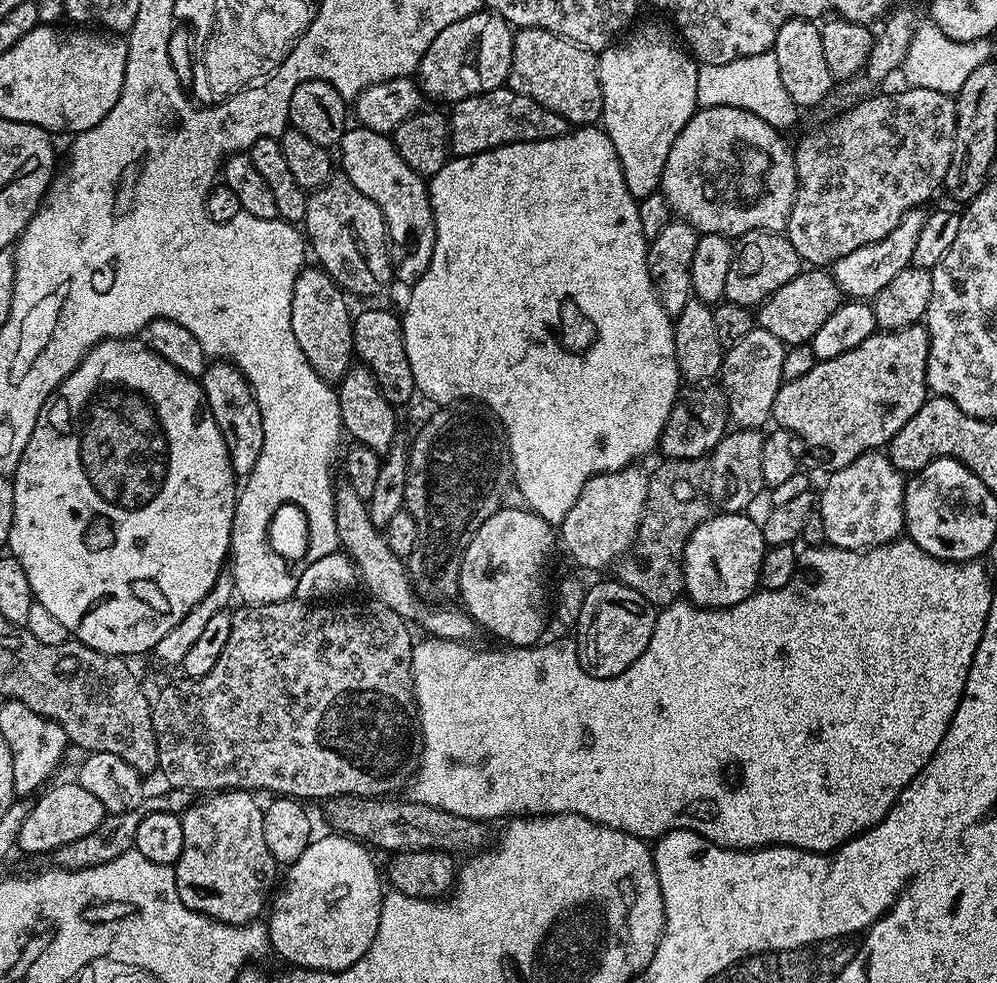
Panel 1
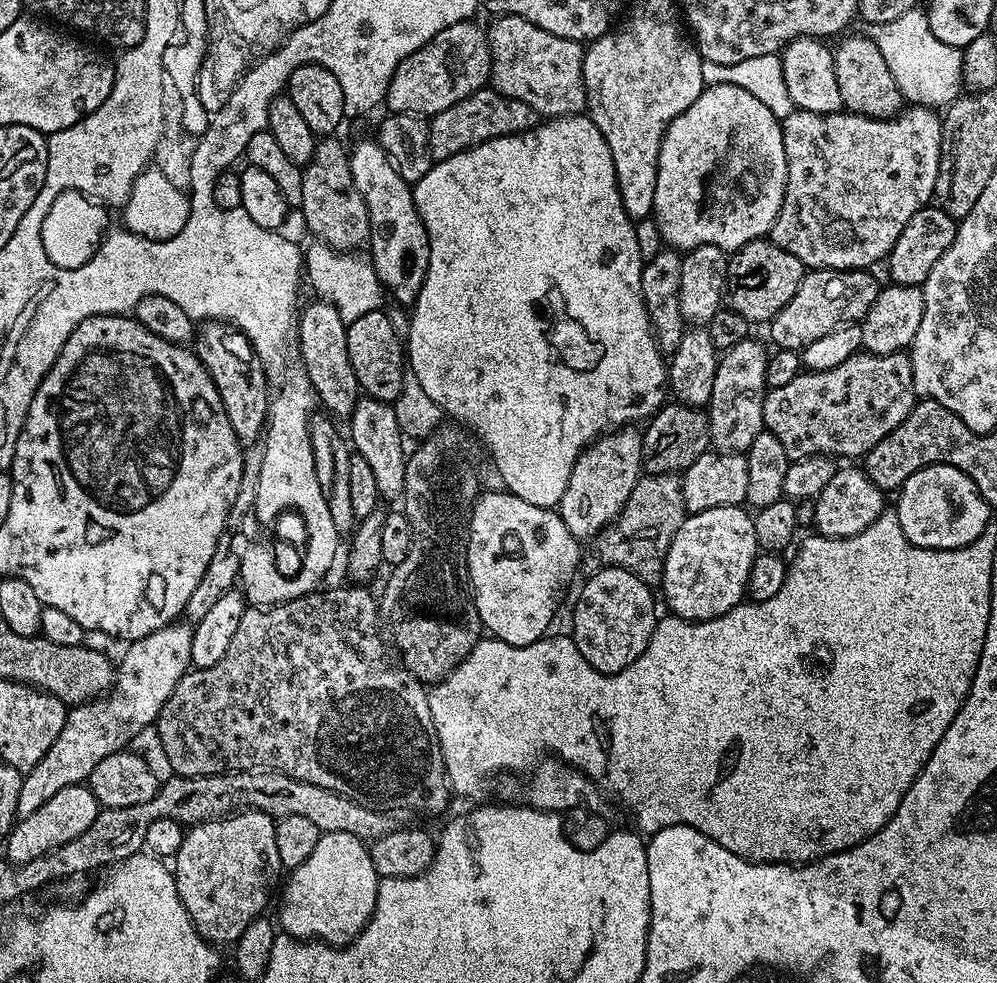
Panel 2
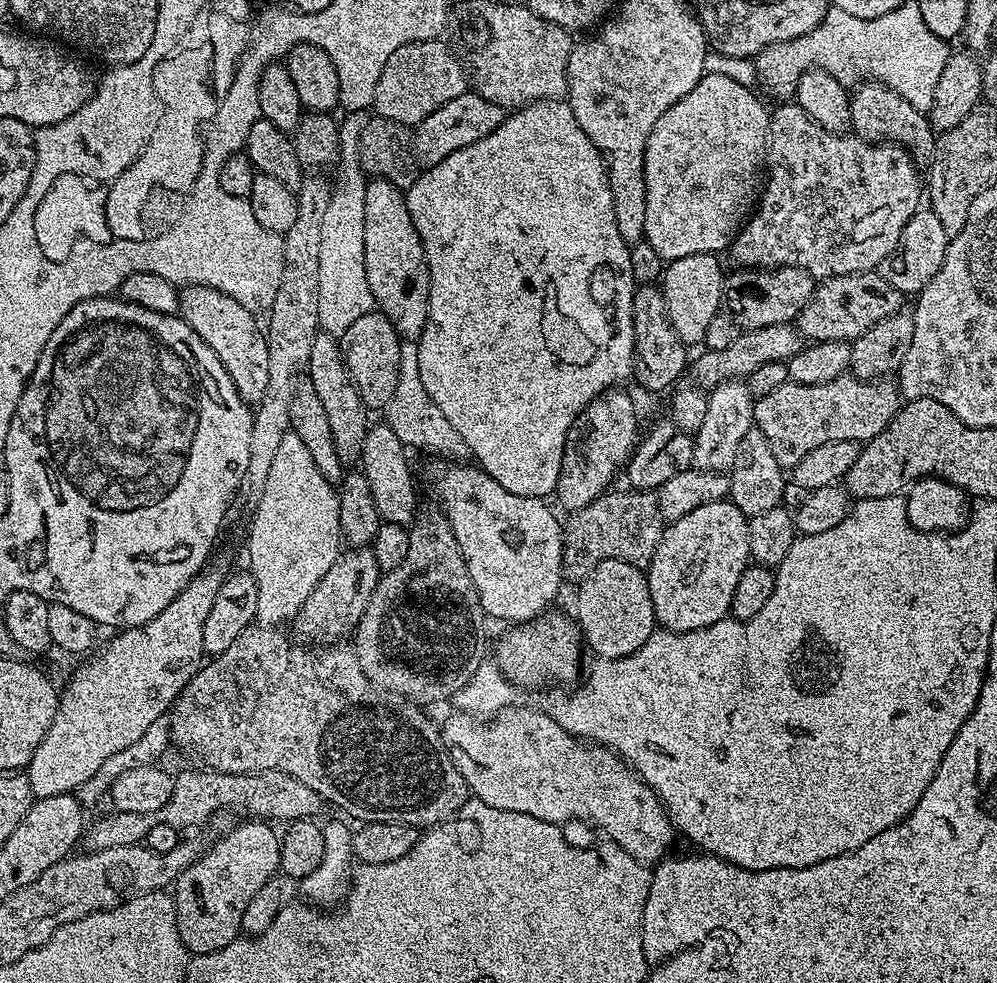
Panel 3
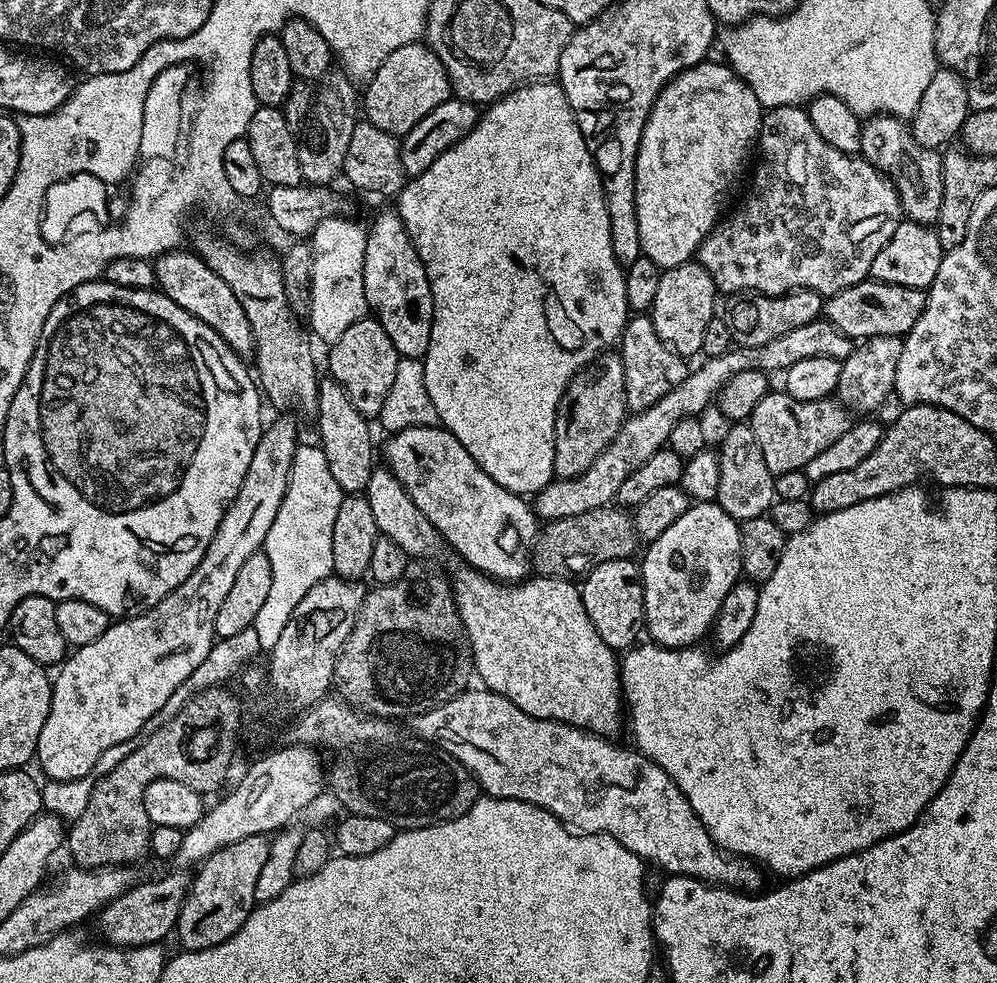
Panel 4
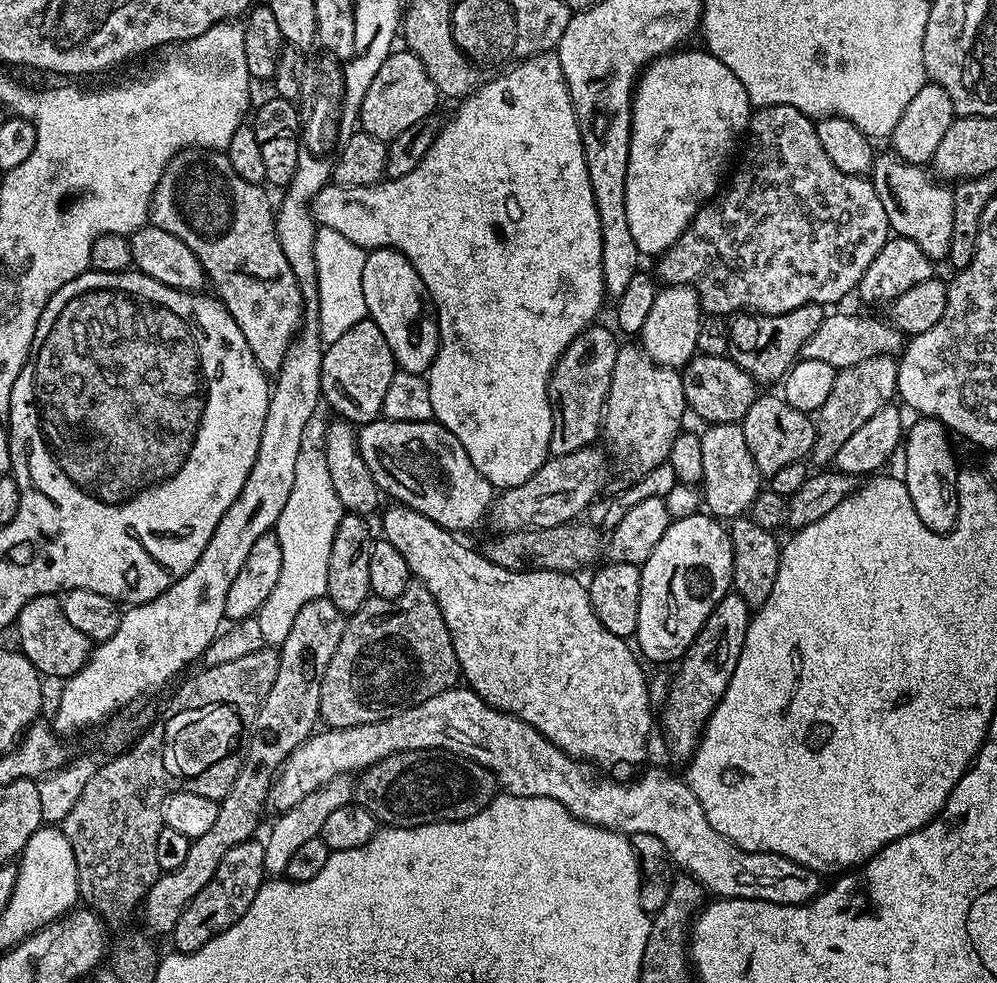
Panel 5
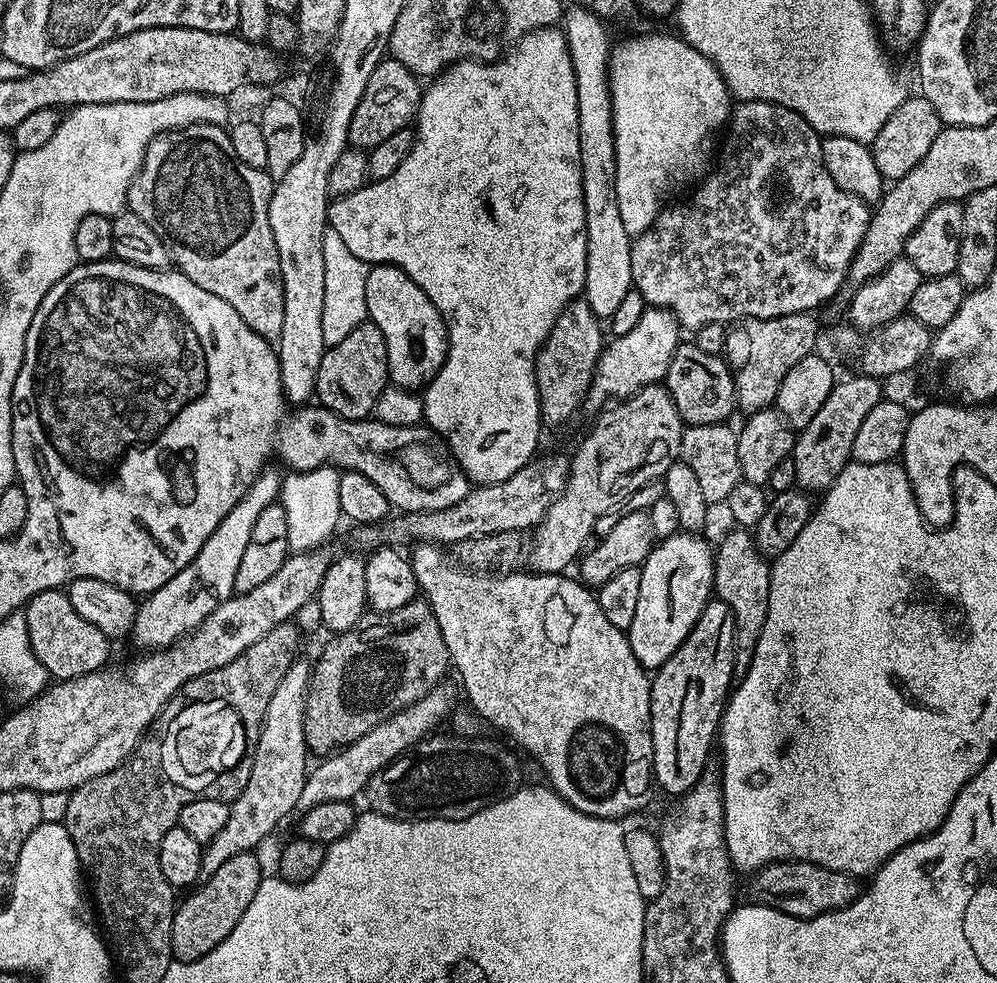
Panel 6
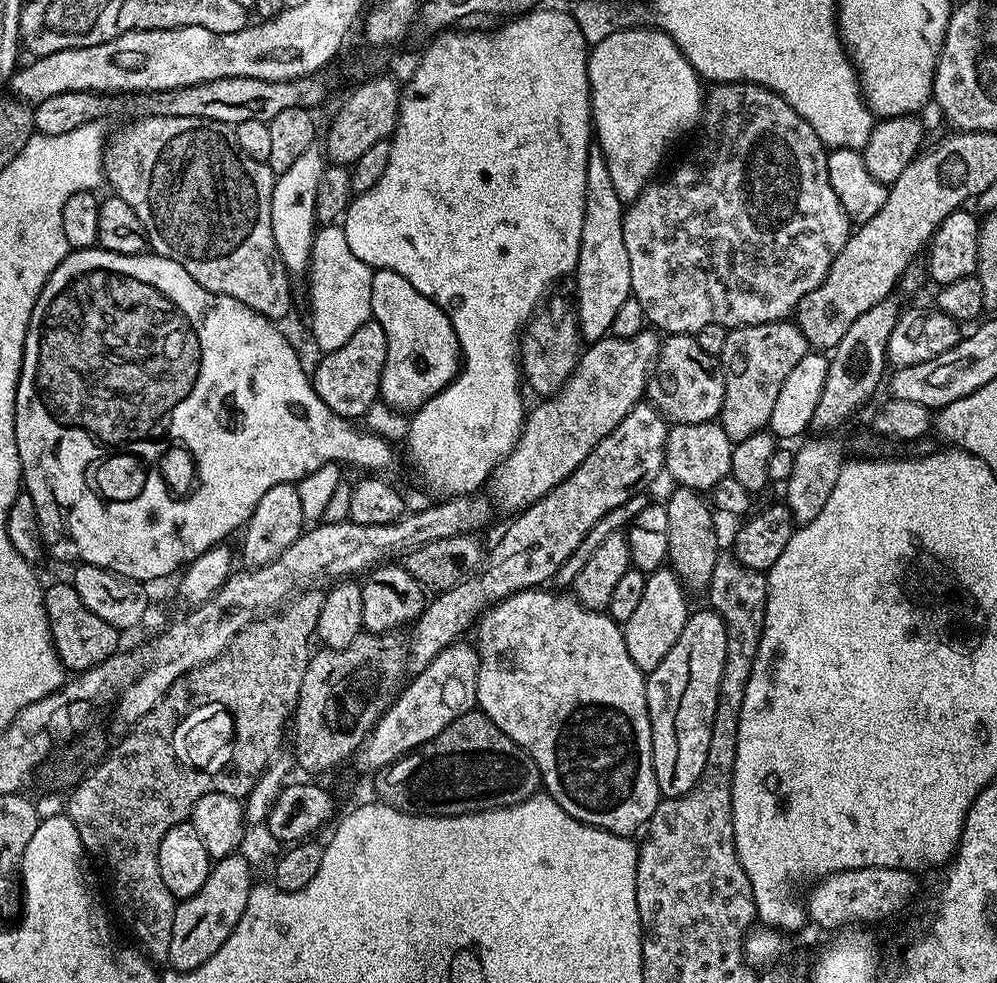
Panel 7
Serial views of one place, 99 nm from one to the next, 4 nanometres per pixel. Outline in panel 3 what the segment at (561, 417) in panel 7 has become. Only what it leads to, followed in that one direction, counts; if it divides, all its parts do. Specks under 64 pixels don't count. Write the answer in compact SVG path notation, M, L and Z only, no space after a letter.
M708 252L689 254L677 260L667 261L662 277L662 287L666 298L666 314L670 318L670 326L674 326L678 338L686 346L699 345L703 341L706 329L710 327L710 321L714 319L714 314L721 311L726 272L720 269L719 259L721 257L717 253Z

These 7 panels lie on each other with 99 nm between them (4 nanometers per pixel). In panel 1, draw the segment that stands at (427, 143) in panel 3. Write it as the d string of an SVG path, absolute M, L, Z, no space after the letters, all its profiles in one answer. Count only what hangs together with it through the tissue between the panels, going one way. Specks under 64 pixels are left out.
M507 86L484 92L480 96L457 100L451 105L451 108L452 112L450 111L448 116L448 144L452 156L482 154L486 150L494 150L498 146L513 144L519 140L534 142L546 138L558 138L563 136L570 128L568 120L562 118L562 114L554 114L554 110L546 110L546 106L534 102L534 98L518 94L514 89Z

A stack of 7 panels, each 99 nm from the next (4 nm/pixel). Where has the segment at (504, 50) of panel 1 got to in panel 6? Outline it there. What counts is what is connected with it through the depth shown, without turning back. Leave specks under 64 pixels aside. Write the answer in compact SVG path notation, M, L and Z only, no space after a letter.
M381 59L374 74L370 74L370 82L366 82L366 94L362 94L362 100L354 109L354 118L350 118L348 142L351 147L370 150L378 146L378 142L390 138L390 134L409 127L420 108L422 95L422 84L416 81L416 74L413 69L402 66L402 62Z

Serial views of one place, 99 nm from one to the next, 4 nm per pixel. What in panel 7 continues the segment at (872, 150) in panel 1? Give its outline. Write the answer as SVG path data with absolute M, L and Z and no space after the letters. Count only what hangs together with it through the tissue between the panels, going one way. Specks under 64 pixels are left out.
M713 83L703 97L699 130L704 135L704 141L696 152L697 164L680 164L673 170L669 180L649 182L640 196L625 207L622 238L626 242L626 254L630 254L632 296L642 302L645 321L664 334L694 334L702 330L702 326L711 324L721 324L731 330L746 324L769 324L791 317L801 298L810 294L810 290L814 290L827 278L834 258L838 258L850 235L846 210L842 210L842 202L838 202L834 186L830 186L830 174L826 170L828 152L824 143L818 134L814 134L814 130L810 130L810 122L801 118L777 92L757 84Z

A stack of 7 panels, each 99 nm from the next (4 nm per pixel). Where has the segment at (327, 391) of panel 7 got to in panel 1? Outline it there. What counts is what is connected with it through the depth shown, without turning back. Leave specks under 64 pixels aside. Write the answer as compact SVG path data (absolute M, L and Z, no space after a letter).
M368 308L361 316L357 315L352 322L352 347L359 363L369 368L382 390L382 394L393 406L408 404L418 392L414 382L414 370L410 358L406 358L404 325L401 317L384 308Z

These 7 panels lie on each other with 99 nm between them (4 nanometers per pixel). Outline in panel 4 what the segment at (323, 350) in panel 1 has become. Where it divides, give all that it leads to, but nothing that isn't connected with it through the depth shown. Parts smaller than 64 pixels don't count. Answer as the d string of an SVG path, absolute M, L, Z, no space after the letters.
M324 378L319 381L319 385L314 423L320 427L318 444L324 449L324 464L330 466L330 478L338 482L341 493L363 493L365 486L370 482L370 474L374 467L369 421L358 410L354 410L354 402L346 398L346 390L342 390L337 380Z

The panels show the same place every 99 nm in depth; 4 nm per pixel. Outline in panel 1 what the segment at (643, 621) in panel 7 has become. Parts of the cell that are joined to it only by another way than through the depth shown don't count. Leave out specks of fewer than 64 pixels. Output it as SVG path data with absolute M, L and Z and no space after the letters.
M744 512L709 515L690 534L684 551L684 591L698 608L729 608L757 591L766 551L764 530Z

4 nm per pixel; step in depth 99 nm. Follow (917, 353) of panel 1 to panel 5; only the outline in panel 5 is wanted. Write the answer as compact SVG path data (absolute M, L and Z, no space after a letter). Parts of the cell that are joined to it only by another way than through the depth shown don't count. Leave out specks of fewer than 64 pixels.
M780 394L757 395L750 410L746 410L742 427L746 434L746 446L750 446L750 458L754 458L754 466L758 466L764 478L778 474L778 470L790 462L804 460L811 453L816 437L815 419L802 410L794 410L794 406L787 404Z

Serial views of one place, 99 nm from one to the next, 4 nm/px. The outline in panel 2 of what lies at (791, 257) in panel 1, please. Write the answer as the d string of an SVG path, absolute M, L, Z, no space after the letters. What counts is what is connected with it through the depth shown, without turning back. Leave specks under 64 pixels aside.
M771 239L751 241L731 253L726 281L727 307L742 314L749 325L770 322L778 314L778 310L782 310L782 306L786 306L786 302L794 298L794 290L798 290L798 282L802 282L805 271L801 260L782 250L782 246L772 243Z

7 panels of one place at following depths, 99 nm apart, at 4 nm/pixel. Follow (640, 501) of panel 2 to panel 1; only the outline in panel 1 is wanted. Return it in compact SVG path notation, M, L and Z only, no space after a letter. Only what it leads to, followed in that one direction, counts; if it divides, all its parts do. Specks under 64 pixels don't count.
M665 459L648 477L648 497L636 541L614 565L615 579L638 590L657 609L677 603L684 591L684 551L690 534L708 519L710 496L706 491L706 468L700 460Z

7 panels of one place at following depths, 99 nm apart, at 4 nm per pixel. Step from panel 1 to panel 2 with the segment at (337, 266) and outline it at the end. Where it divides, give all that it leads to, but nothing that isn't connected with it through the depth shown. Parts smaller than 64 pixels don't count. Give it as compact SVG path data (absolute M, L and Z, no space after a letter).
M335 135L326 136L317 139L316 149L312 155L312 163L303 169L302 178L302 202L299 211L304 212L304 224L313 232L317 241L328 244L339 252L355 253L358 248L364 244L367 245L370 240L370 218L366 210L366 202L362 194L352 185L352 175L348 165L349 149L344 148L344 144Z

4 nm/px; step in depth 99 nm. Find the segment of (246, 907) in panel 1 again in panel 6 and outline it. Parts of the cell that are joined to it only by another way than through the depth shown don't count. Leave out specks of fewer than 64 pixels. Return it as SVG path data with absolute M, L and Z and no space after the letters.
M255 851L234 854L203 883L193 887L185 895L189 895L185 900L183 897L177 903L172 919L172 955L176 960L197 960L210 954L210 950L214 950L214 946L221 944L226 934L238 926L238 918L246 914L246 906L250 906L262 879L260 860L256 855Z

